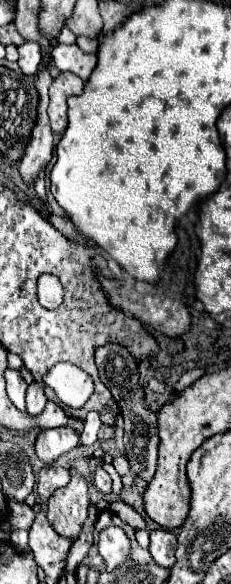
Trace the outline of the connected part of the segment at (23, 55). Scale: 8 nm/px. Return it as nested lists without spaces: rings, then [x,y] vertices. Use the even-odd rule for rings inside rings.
[[[23,43],[19,47],[19,69],[23,75],[35,75],[37,67],[41,63],[41,53],[39,53],[39,45],[37,43]]]

